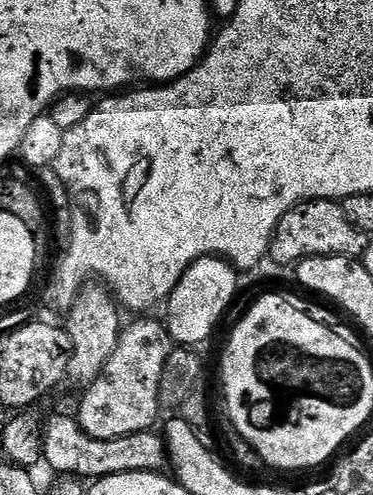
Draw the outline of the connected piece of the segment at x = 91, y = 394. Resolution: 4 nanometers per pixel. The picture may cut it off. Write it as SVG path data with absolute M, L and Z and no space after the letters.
M138 317L135 323L127 322L123 326L116 349L112 357L108 357L108 365L104 365L94 384L81 392L82 400L78 403L76 418L88 437L128 437L155 426L153 423L160 412L160 377L176 344L170 338L165 322L158 320L157 323L150 318L154 317Z

